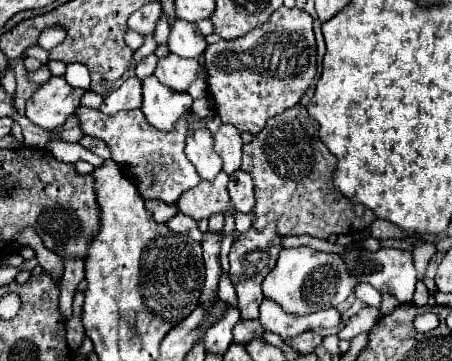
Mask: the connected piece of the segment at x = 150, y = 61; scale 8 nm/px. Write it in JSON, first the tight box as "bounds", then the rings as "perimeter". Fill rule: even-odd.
{"bounds":[135,54,159,80],"perimeter":[[[155,54],[147,56],[147,58],[145,58],[137,68],[135,68],[135,76],[137,76],[139,80],[143,80],[143,78],[151,76],[151,74],[153,74],[153,70],[155,70],[155,66],[157,66],[157,62],[159,62],[159,58],[157,58]]]}

